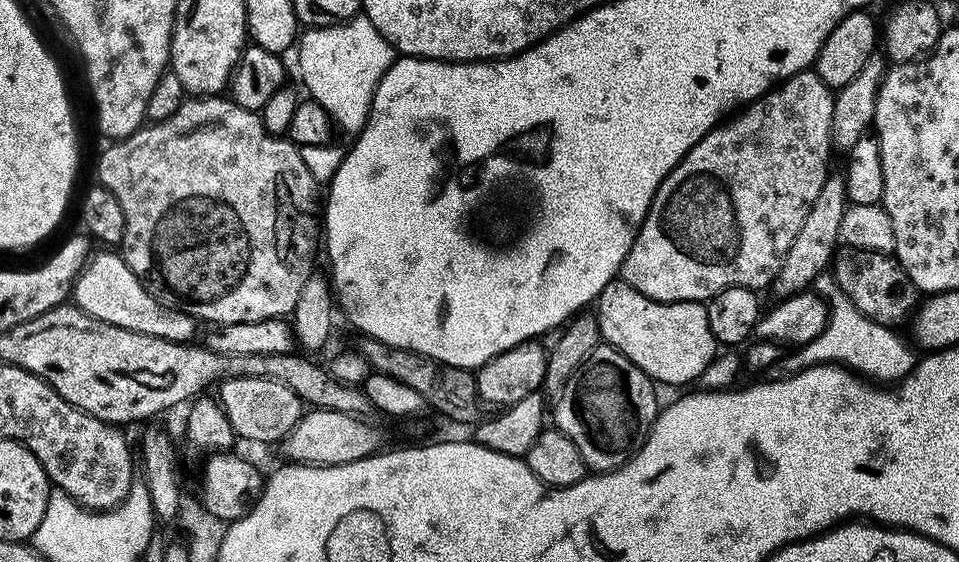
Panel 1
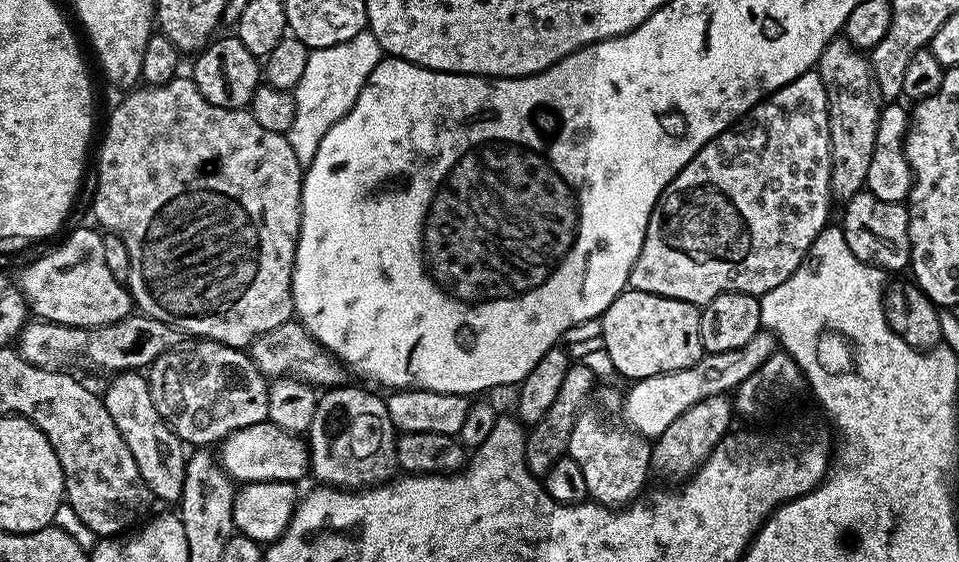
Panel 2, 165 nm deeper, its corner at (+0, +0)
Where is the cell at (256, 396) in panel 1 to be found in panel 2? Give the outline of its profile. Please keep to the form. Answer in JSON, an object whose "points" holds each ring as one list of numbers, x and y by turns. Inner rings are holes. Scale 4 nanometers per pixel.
{"points":[[202,340,195,344,198,345,188,352,180,352,181,349,175,348,160,355,149,365,146,372,148,393,153,399,154,408,178,434,180,440,188,446,206,448,219,444,229,434,246,426,265,423,268,420,267,400,270,384,256,368,251,355,247,351,216,341]]}

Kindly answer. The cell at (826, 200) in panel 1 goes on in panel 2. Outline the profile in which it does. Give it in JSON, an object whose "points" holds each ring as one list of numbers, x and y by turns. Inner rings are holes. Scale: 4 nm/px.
{"points":[[831,40,818,61,822,86,826,86,830,122,830,190,836,202,847,202,865,191,870,158,874,155,874,133,878,131,881,105,869,57,849,40]]}

